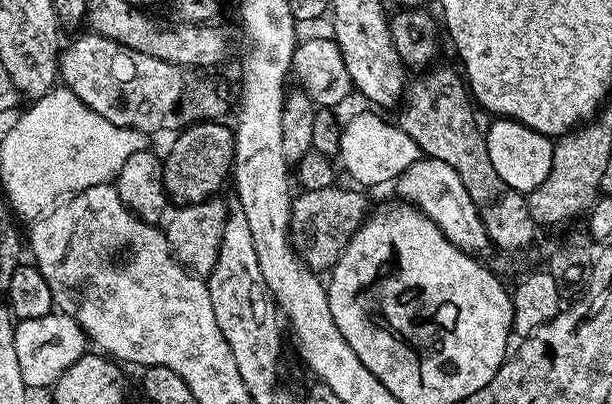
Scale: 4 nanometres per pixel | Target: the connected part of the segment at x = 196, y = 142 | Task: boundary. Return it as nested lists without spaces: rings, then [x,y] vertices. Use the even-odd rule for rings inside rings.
[[[207,119],[192,125],[187,125],[185,129],[177,134],[178,137],[170,145],[166,157],[162,161],[162,174],[166,184],[166,196],[175,206],[198,205],[202,201],[211,200],[222,189],[222,184],[227,184],[232,173],[232,162],[234,160],[234,130],[228,124],[218,119]]]

